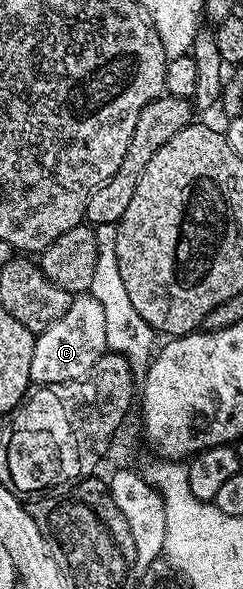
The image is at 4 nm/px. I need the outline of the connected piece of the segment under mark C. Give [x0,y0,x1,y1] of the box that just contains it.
[30,295,107,385]

